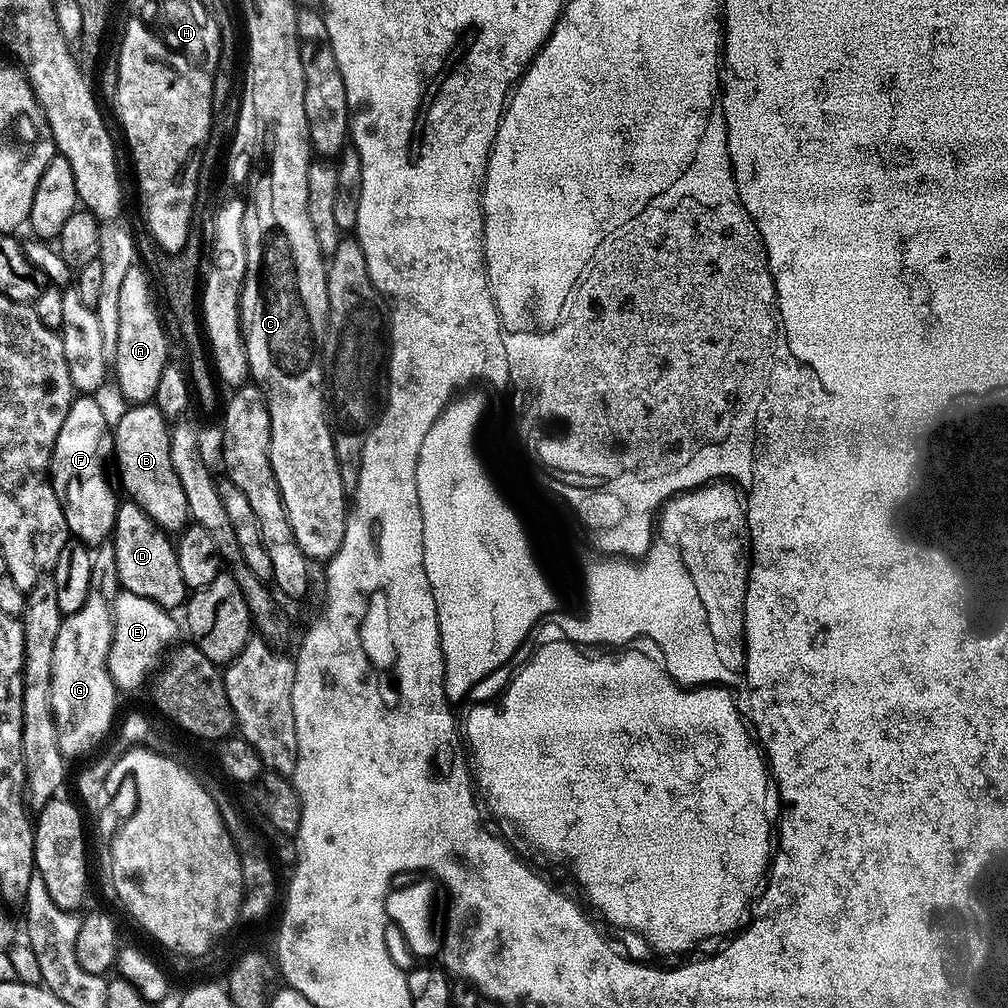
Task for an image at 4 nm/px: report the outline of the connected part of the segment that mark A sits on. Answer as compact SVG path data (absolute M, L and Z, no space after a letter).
M134 263L123 277L122 286L119 287L118 299L118 336L114 341L114 381L121 390L129 405L147 404L155 397L158 380L162 377L165 367L170 364L168 358L169 333L166 325L154 303L154 293L148 278L148 273L139 263Z

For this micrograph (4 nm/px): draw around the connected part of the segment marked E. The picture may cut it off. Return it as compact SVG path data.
M123 590L117 593L116 600L114 596L111 601L112 641L108 651L108 669L117 689L124 693L132 692L143 684L145 687L150 673L161 663L166 649L177 643L176 620L169 609L150 602L150 598L138 598L138 594Z

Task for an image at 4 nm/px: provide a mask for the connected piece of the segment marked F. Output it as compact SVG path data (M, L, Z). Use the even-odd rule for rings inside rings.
M80 394L73 399L70 410L66 414L66 422L62 422L62 430L58 430L58 438L54 442L50 469L52 485L60 499L69 533L85 546L99 546L112 535L118 503L116 492L108 481L108 464L110 468L110 457L114 452L112 434L113 429L106 424L105 416L102 415L101 407L95 402L94 396Z

